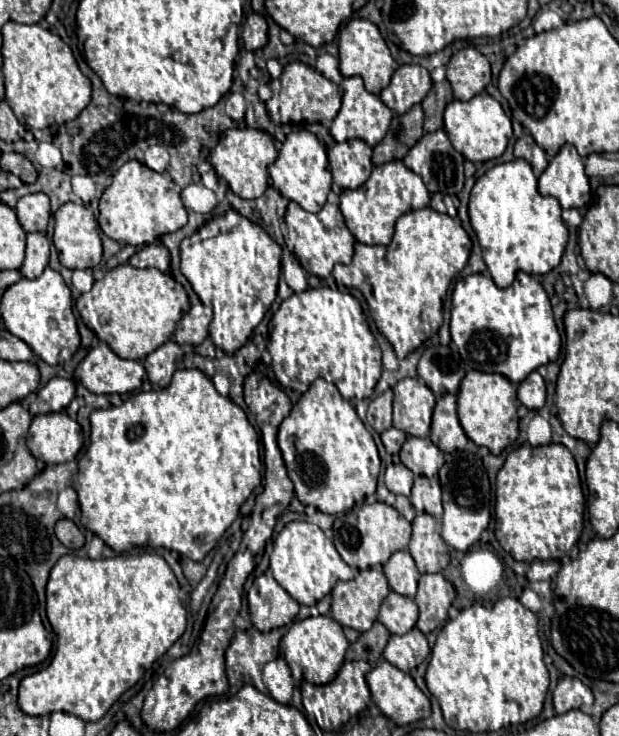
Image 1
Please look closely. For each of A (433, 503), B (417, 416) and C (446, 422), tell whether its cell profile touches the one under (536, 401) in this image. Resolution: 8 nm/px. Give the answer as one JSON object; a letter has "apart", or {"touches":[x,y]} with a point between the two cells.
{"A":"apart","B":"apart","C":"apart"}

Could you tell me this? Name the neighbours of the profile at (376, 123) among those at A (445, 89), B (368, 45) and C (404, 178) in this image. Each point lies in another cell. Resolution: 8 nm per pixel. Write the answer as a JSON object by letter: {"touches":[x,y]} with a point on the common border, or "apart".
{"A":"apart","B":{"touches":[363,83]},"C":"apart"}

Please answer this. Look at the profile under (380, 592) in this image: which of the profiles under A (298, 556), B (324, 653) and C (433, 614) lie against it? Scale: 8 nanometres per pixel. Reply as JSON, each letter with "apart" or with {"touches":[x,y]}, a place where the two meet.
{"A":{"touches":[343,580]},"B":{"touches":[336,620]},"C":"apart"}

